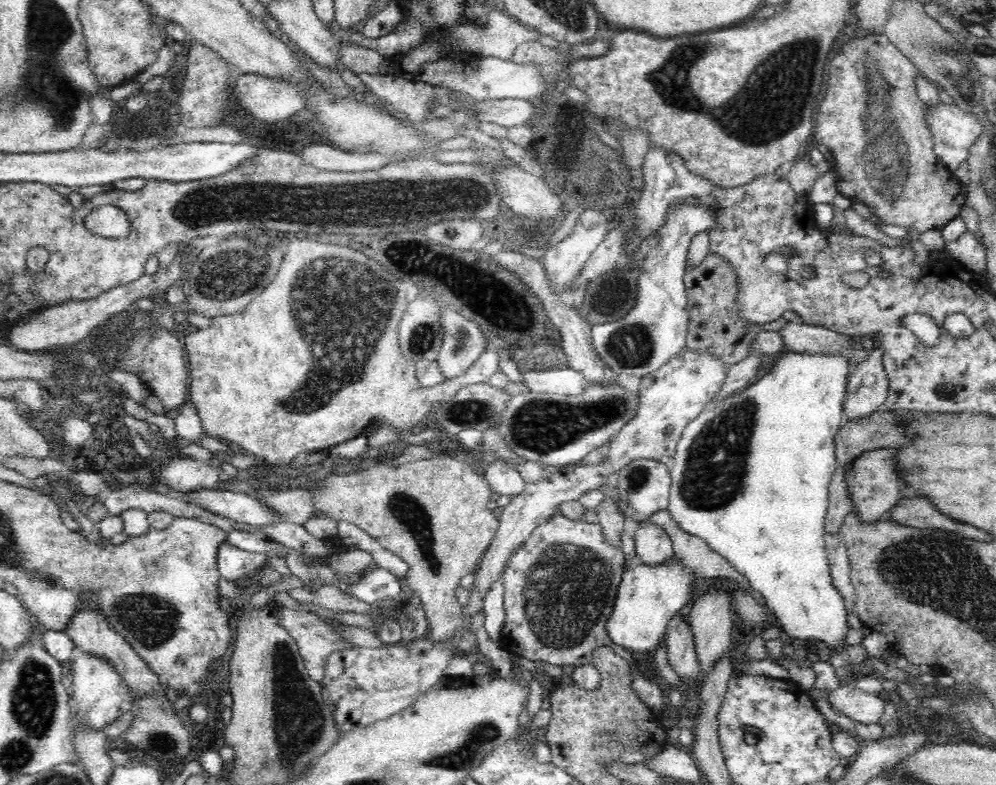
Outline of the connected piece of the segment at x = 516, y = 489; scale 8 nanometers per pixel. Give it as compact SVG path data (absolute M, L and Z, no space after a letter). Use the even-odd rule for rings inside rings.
M498 458L496 462L490 462L486 469L485 479L494 493L506 498L507 496L519 496L524 492L526 481L522 479L514 464L508 459Z

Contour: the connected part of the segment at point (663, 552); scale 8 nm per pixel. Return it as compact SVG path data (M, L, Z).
M651 520L638 524L634 540L636 561L643 564L666 564L675 556L673 540Z

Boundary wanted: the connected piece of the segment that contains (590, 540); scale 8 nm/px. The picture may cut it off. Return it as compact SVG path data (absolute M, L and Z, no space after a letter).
M558 510L555 512L552 519L544 524L540 524L527 538L526 542L516 552L509 556L508 562L503 570L504 579L504 610L505 621L501 630L501 644L509 653L516 654L518 656L525 656L532 662L547 662L552 666L564 666L573 664L574 666L582 666L582 664L590 664L592 662L593 654L596 648L600 646L614 647L612 639L609 638L606 632L606 621L611 617L616 593L618 592L624 571L624 553L621 548L614 548L610 546L604 540L604 534L602 534L602 525L600 523L588 523L585 520L570 520L566 518Z

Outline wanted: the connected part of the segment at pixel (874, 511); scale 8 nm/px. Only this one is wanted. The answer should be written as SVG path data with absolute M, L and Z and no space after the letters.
M878 448L873 451L863 452L852 462L851 467L845 474L850 499L852 499L853 510L860 517L862 522L876 522L891 508L894 508L904 496L906 484L898 478L895 456L890 448Z

